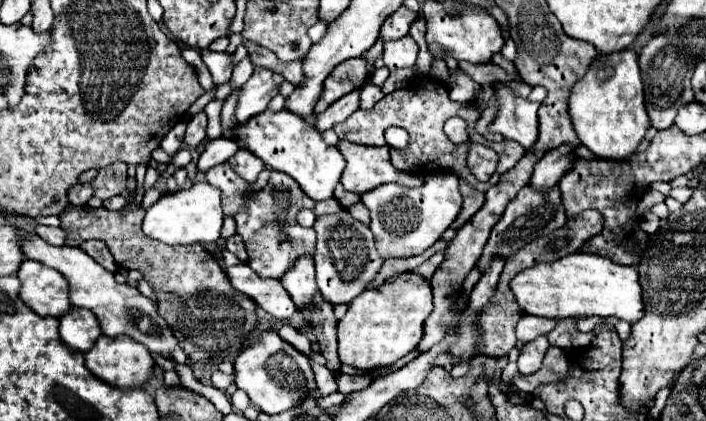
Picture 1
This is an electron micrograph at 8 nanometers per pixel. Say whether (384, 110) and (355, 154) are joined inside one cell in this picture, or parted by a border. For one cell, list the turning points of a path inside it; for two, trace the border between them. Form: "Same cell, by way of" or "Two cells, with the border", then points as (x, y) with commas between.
Two cells, with the border (340, 140), (347, 140), (351, 143), (358, 143), (361, 145), (370, 146), (383, 146), (386, 144)

